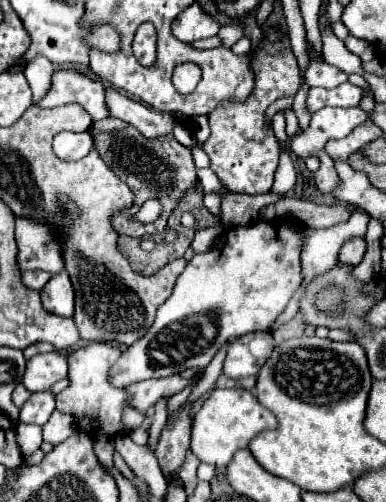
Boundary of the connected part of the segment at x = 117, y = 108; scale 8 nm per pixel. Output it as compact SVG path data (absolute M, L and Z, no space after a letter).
M107 89L107 101L111 115L135 127L145 139L159 139L173 135L177 119L171 113L153 111L143 103L117 93L115 89Z

